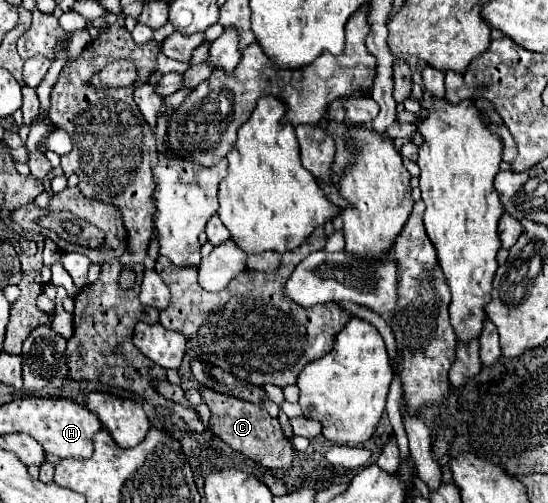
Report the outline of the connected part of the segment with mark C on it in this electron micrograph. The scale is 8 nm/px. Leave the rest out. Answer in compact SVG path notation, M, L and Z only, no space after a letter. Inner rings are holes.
M199 388L199 392L211 410L209 428L217 438L221 438L237 452L257 460L259 464L263 464L267 468L291 468L293 446L291 446L289 438L283 434L277 418L271 418L261 406L239 400L235 396L221 394L221 392L215 392L211 388Z

